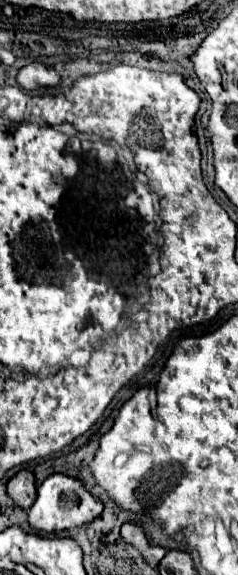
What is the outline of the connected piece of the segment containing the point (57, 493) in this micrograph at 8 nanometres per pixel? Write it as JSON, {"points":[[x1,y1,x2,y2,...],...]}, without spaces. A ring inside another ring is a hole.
{"points":[[52,474,38,486,38,498,34,506,28,510,28,522,36,530,52,534,52,532,62,532,92,522,96,516,102,514,102,508,104,508,102,500,92,496,80,480,64,474]]}

